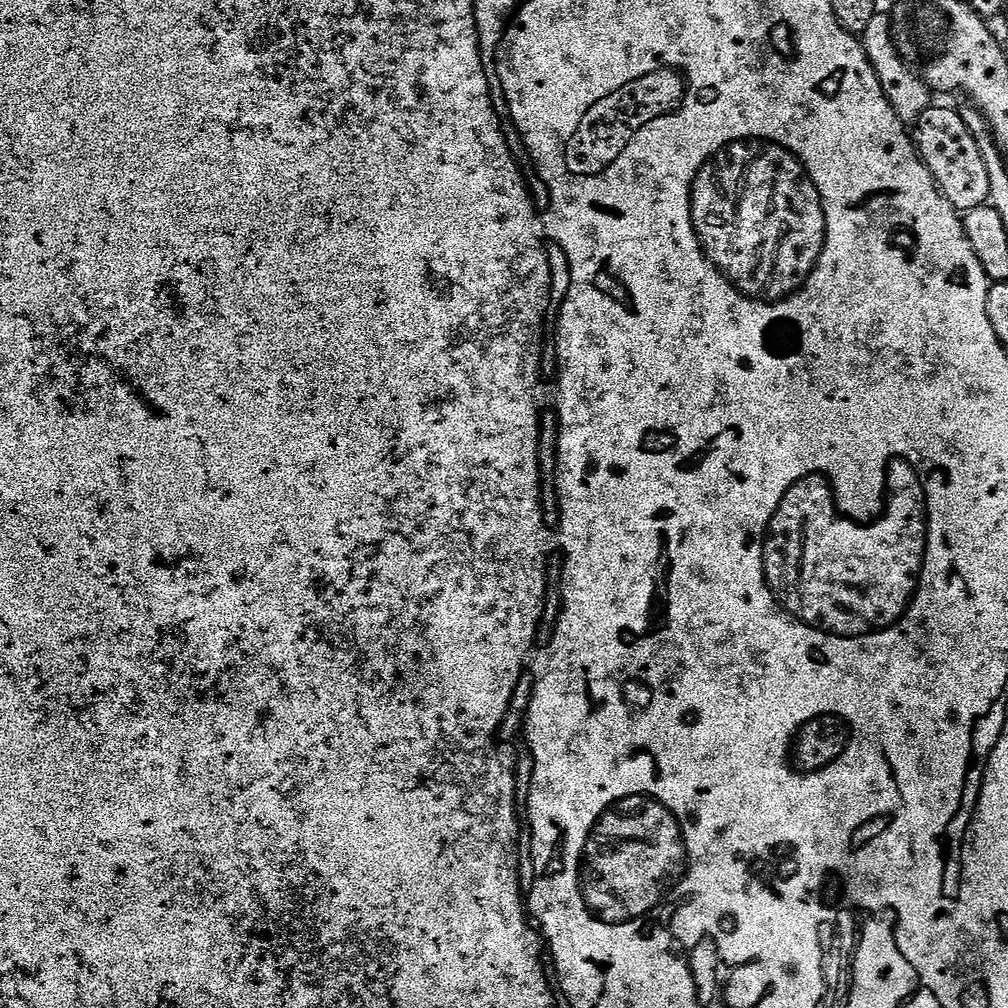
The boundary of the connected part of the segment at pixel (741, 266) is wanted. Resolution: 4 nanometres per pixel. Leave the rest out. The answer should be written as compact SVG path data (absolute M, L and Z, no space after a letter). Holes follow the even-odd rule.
M733 140L700 165L700 172L692 182L692 225L696 227L700 246L705 256L743 296L752 297L748 280L754 276L756 284L756 272L760 272L758 248L770 246L768 252L772 254L776 244L778 262L786 232L808 232L808 242L824 242L826 218L820 200L792 200L786 188L790 188L788 182L796 178L796 174L786 170L764 170L764 154L782 149L779 142ZM756 178L758 186L754 186Z

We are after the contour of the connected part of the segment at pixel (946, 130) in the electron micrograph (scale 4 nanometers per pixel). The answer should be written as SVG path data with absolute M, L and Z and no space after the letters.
M929 106L914 126L916 153L920 155L926 170L930 170L940 193L947 198L950 206L963 214L988 202L990 174L986 174L986 162L982 162L978 142L974 142L974 134L966 130L966 122L962 122L959 111L955 107L936 107Z

